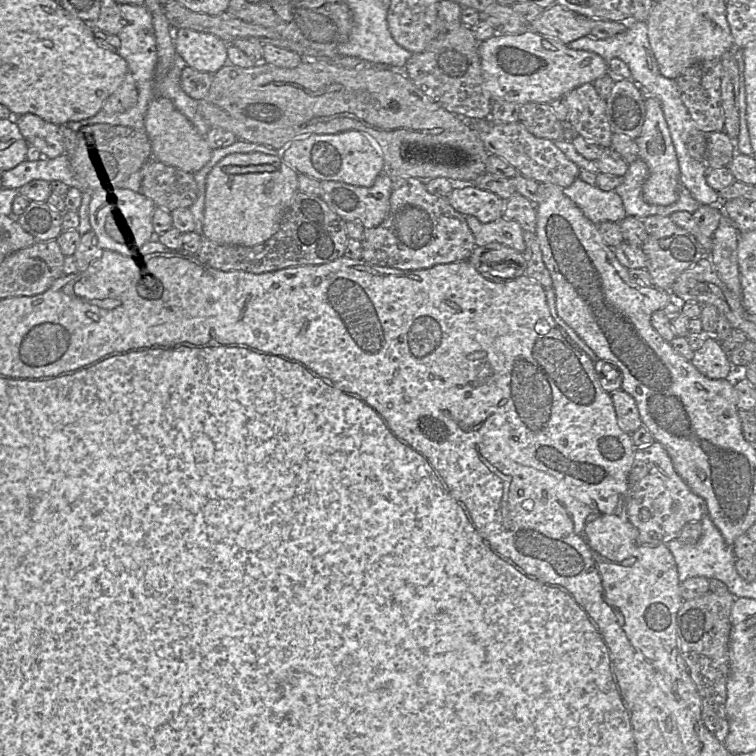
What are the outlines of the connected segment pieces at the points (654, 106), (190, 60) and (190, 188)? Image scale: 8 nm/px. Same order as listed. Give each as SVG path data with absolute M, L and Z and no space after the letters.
M646 94L644 104L645 120L636 139L639 158L647 164L649 169L649 175L643 185L642 195L649 204L668 206L675 203L679 198L682 186L679 164L659 99Z
M192 29L174 30L174 45L185 65L214 74L228 61L228 44L211 33Z
M150 158L143 165L141 174L141 192L150 198L156 207L161 207L168 211L187 209L198 198L198 186L193 173L185 172L179 168L163 164L160 161Z

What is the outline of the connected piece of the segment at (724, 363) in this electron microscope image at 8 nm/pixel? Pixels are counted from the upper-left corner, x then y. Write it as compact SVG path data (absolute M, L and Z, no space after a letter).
M713 336L706 337L690 361L701 374L710 379L730 379L737 372L730 362L728 352Z

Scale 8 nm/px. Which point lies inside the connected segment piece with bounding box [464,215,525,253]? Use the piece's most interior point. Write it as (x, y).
(507, 232)

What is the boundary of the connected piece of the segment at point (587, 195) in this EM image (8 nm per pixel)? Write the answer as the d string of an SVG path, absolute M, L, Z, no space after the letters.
M578 177L563 193L596 225L605 221L620 222L626 217L622 199L615 190L603 191Z

